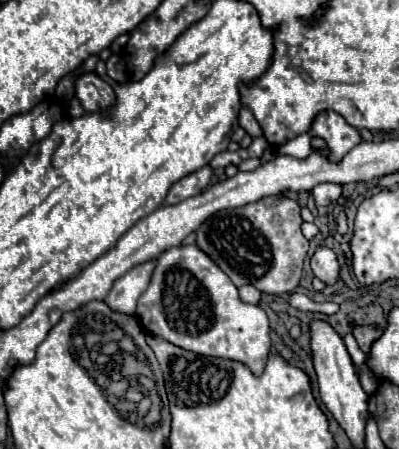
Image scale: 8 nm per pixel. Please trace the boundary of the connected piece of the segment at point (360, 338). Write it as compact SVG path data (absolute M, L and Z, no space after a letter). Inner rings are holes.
M356 327L354 329L354 337L364 353L370 351L370 345L372 345L372 341L376 341L380 337L380 331L382 329L376 329L376 327Z

